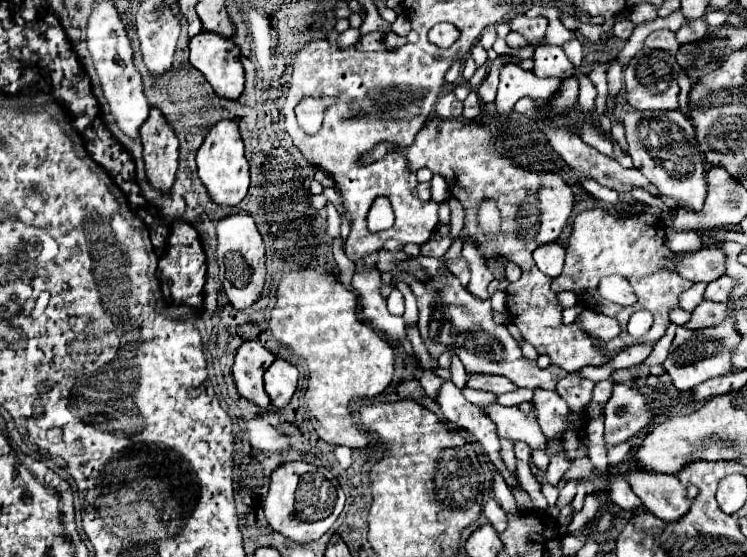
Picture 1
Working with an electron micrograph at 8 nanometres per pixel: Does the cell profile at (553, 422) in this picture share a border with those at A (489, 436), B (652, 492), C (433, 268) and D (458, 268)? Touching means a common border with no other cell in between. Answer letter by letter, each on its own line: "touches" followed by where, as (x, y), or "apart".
A: apart
B: apart
C: touches (545, 389)
D: apart

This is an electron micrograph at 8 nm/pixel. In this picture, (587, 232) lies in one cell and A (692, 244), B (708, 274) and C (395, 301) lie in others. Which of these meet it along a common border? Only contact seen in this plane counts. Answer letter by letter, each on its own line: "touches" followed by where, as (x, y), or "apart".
A: touches (666, 243)
B: touches (676, 270)
C: apart

